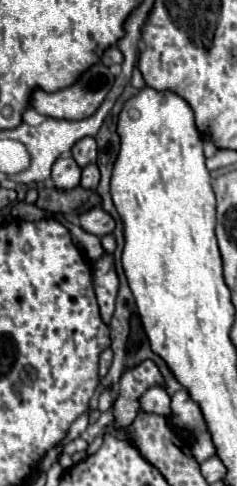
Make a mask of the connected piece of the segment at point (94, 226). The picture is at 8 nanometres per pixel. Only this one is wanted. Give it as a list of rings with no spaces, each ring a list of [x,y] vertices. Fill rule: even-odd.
[[[95,207],[95,209],[89,209],[87,213],[81,215],[81,227],[87,233],[103,237],[103,235],[107,235],[107,233],[111,233],[115,229],[115,221],[101,207]]]

